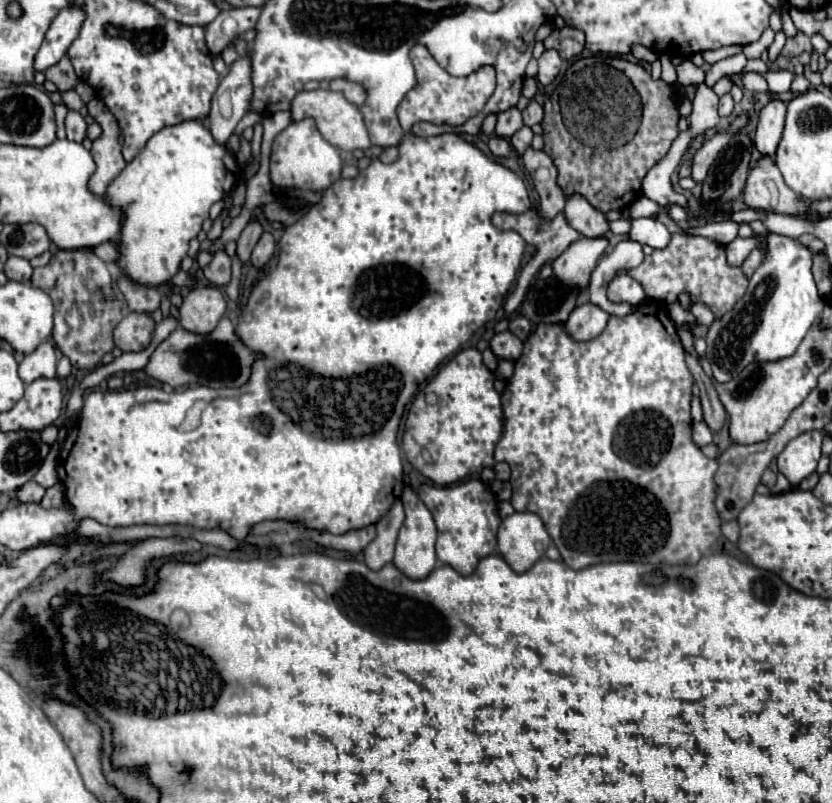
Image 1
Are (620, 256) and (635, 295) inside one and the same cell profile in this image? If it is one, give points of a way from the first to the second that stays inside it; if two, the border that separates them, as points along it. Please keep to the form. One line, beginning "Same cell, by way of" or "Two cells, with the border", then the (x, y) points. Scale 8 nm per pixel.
Two cells, with the border (627, 273), (621, 273), (608, 284), (607, 297), (612, 302), (628, 303), (637, 307)

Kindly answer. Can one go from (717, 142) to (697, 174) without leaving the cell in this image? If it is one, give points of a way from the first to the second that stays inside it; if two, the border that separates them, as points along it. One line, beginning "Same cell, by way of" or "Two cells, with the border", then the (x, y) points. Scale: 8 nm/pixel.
Same cell, by way of (703, 157)

